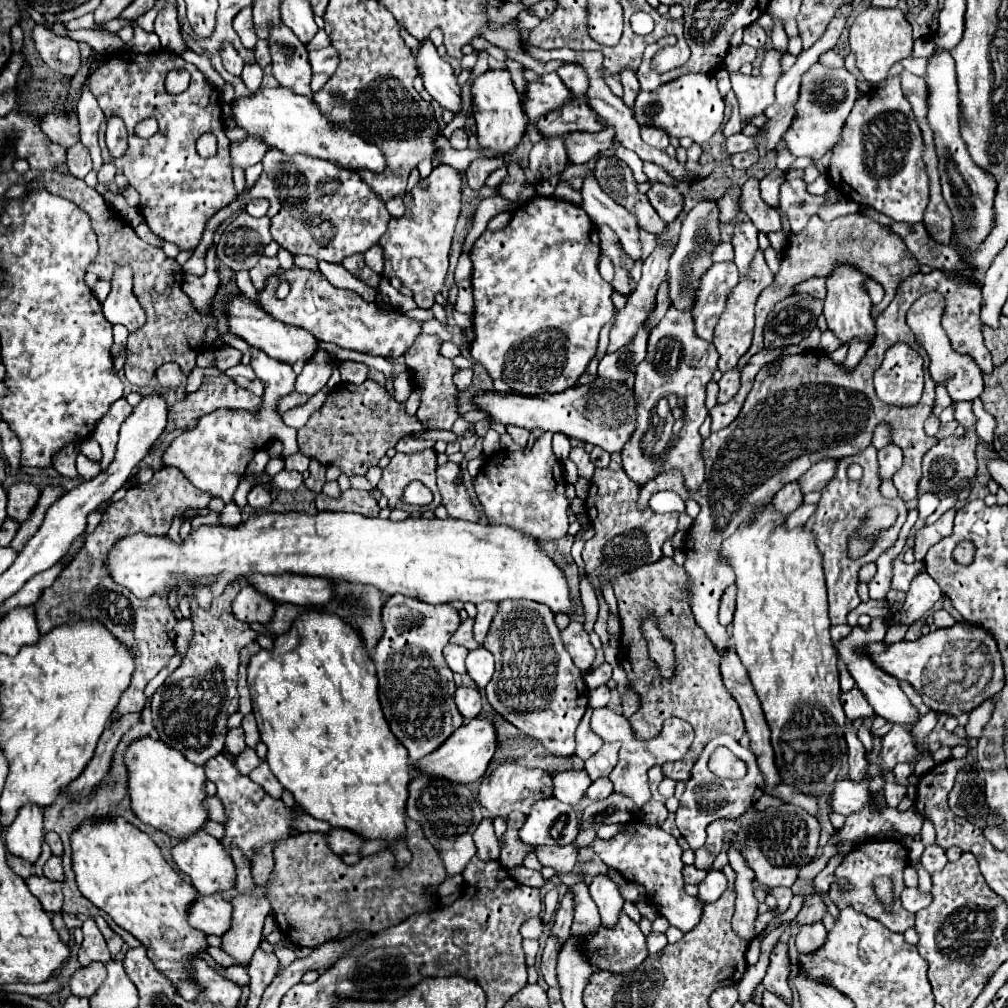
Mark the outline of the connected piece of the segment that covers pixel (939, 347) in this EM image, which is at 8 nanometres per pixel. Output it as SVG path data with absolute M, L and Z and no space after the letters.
M925 293L921 295L913 307L909 309L907 313L907 325L909 329L915 333L917 341L923 345L923 349L927 351L929 359L931 359L931 375L933 377L939 377L937 381L939 383L945 383L947 385L947 391L951 395L953 401L973 401L981 395L983 391L983 373L981 369L975 365L975 361L967 355L959 355L953 351L943 327L941 327L941 317L945 313L945 297L941 293Z

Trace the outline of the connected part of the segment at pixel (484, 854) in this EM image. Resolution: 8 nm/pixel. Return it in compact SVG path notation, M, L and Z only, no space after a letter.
M483 819L481 825L477 827L477 831L473 833L475 845L477 845L477 855L481 857L481 861L489 861L489 859L499 859L501 853L501 845L495 837L493 831L493 821Z

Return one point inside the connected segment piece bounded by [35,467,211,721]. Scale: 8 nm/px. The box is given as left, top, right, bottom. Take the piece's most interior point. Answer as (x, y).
(84, 590)

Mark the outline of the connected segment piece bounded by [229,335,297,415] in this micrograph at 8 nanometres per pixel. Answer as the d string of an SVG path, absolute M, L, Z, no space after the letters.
M229 335L229 345L235 347L235 349L239 349L241 353L251 351L251 367L253 367L257 379L265 387L261 407L257 409L257 413L251 413L251 415L265 415L265 411L273 411L273 415L277 415L277 403L279 403L279 399L295 391L295 379L297 379L297 375L293 373L291 365L289 363L281 363L277 359L271 359L263 351L257 351L257 349L249 347L239 337L231 337Z

